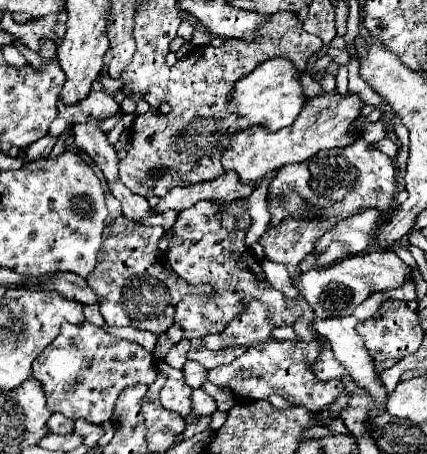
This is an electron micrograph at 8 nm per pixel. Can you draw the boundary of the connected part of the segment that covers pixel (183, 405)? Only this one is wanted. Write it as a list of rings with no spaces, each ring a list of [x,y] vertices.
[[[158,362],[156,364],[158,372],[166,376],[166,384],[160,390],[160,402],[166,410],[174,410],[180,412],[182,416],[186,416],[190,412],[192,400],[192,388],[186,386],[186,382],[182,382],[182,370],[176,370],[172,366],[168,366],[166,362]]]

